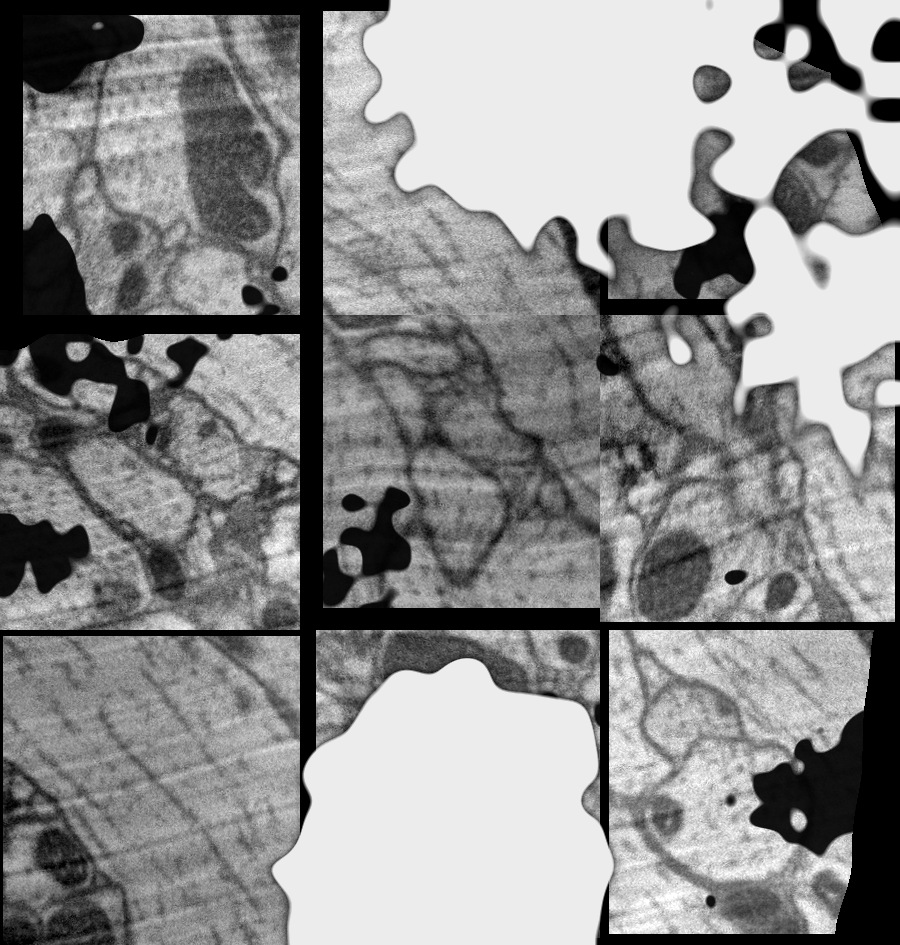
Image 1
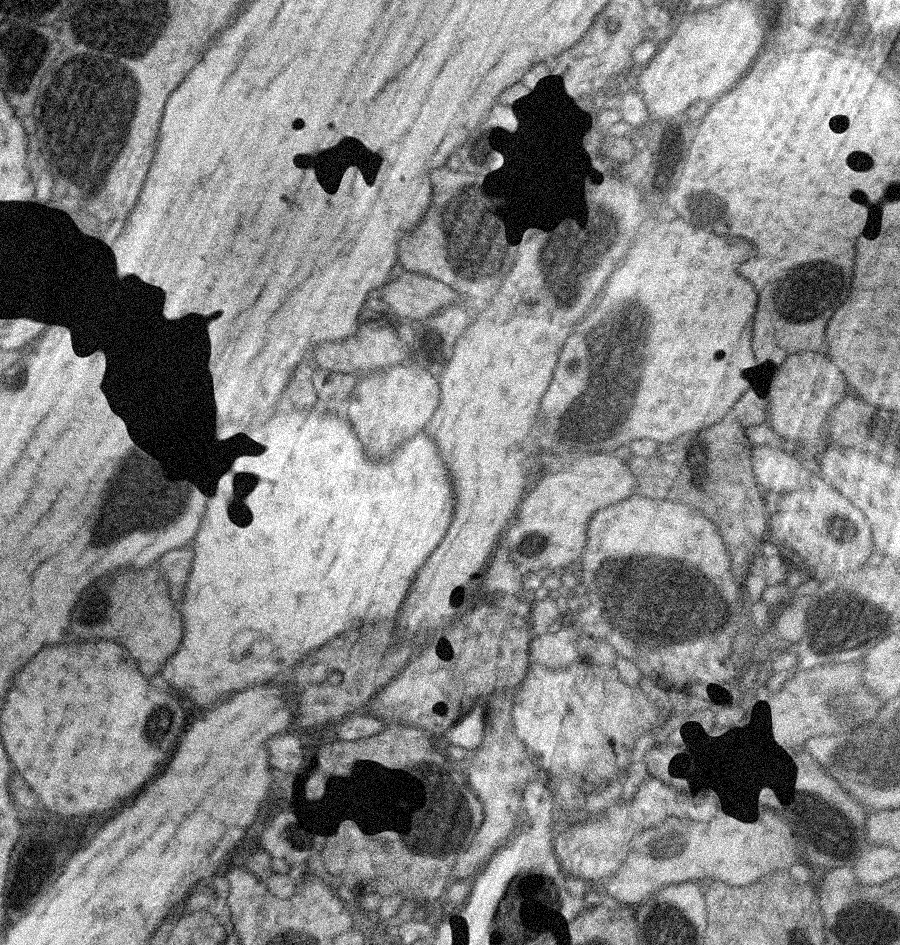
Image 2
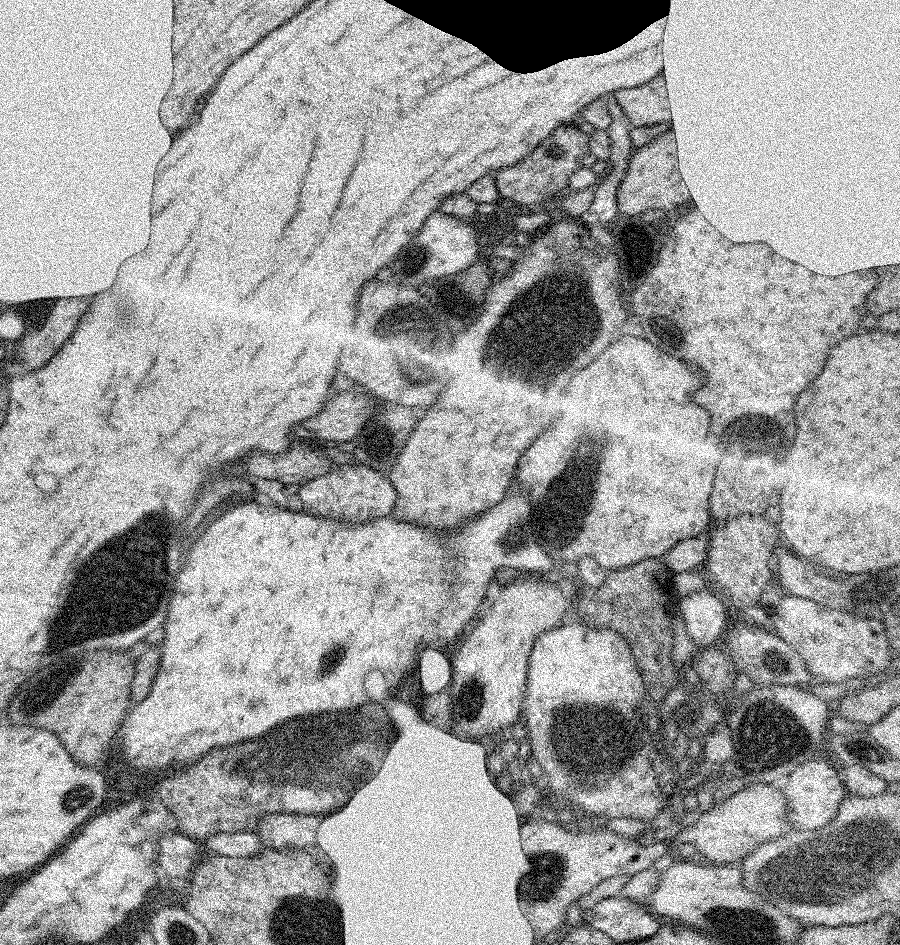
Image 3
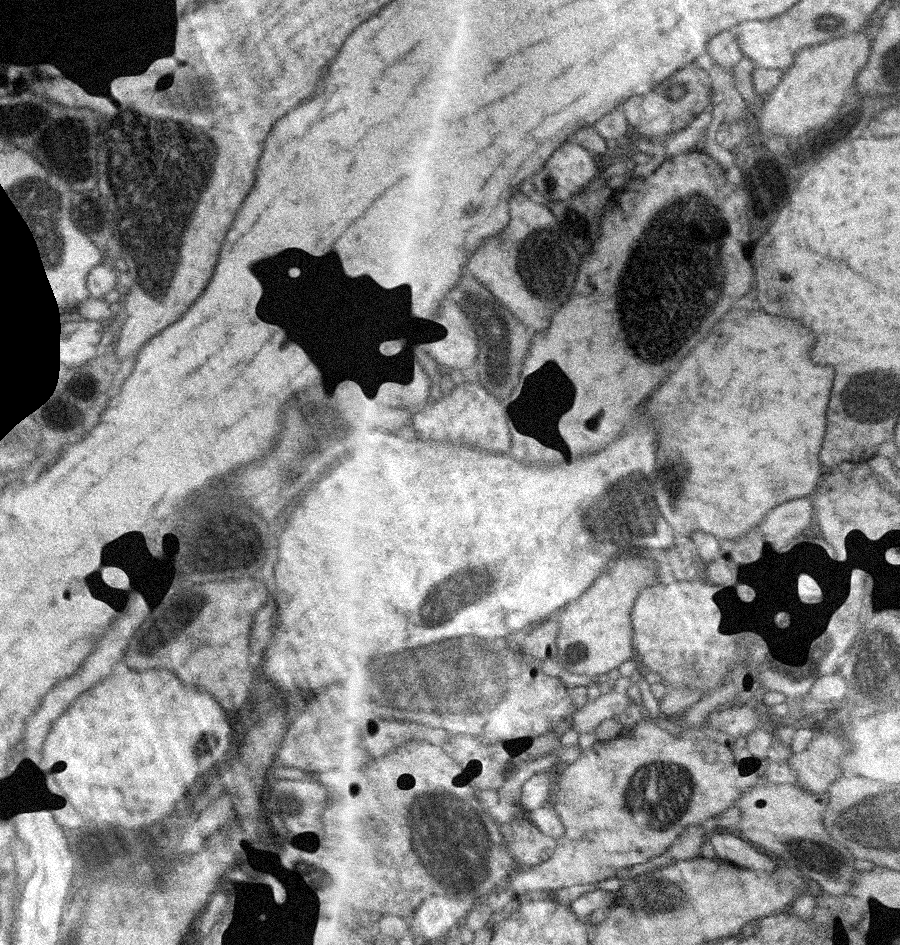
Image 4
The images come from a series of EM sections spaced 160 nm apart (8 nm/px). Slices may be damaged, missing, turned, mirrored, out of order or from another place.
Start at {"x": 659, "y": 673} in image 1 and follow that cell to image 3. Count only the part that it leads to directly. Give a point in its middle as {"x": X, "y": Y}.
{"x": 147, "y": 665}

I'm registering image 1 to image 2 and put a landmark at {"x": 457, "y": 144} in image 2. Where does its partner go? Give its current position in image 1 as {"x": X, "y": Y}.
{"x": 98, "y": 851}

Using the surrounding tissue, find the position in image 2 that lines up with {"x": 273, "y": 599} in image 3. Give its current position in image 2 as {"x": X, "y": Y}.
{"x": 312, "y": 507}

